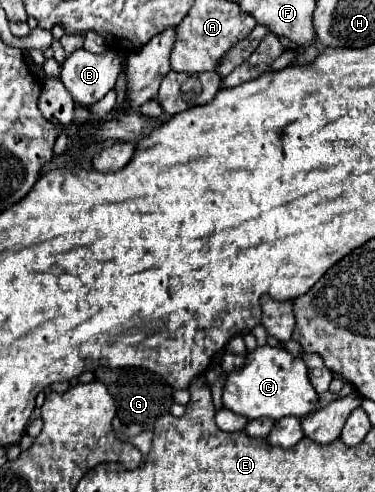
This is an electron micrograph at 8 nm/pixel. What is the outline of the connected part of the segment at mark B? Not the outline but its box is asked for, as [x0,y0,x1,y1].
[59,49,121,107]

